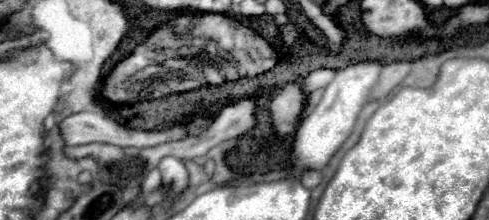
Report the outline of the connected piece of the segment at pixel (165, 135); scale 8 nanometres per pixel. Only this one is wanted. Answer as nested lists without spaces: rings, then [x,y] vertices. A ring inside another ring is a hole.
[[[85,110],[85,112],[79,112],[79,114],[73,114],[69,118],[65,118],[61,122],[61,134],[65,138],[65,142],[69,146],[81,146],[81,144],[91,144],[91,142],[101,142],[101,144],[115,144],[115,146],[121,146],[121,148],[127,148],[127,146],[135,146],[135,148],[147,148],[147,146],[157,146],[161,142],[169,142],[169,140],[181,140],[185,136],[193,136],[193,134],[201,134],[207,126],[211,124],[209,118],[197,118],[189,124],[179,124],[179,126],[173,126],[169,130],[153,130],[153,132],[143,132],[143,130],[133,130],[129,126],[123,126],[119,124],[117,120],[109,118],[109,116],[103,116],[99,110]]]

